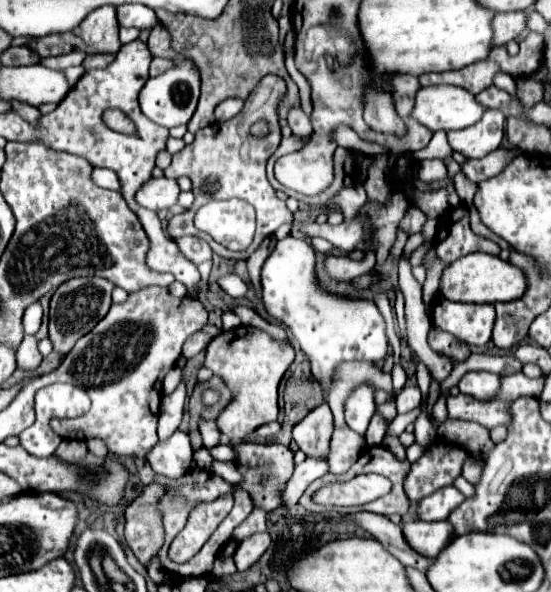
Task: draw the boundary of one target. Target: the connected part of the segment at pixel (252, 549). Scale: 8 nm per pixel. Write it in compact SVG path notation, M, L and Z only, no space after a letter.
M254 533L246 539L242 539L234 553L234 563L236 563L238 571L246 571L248 567L252 567L262 557L262 553L268 549L268 545L270 545L268 533Z

